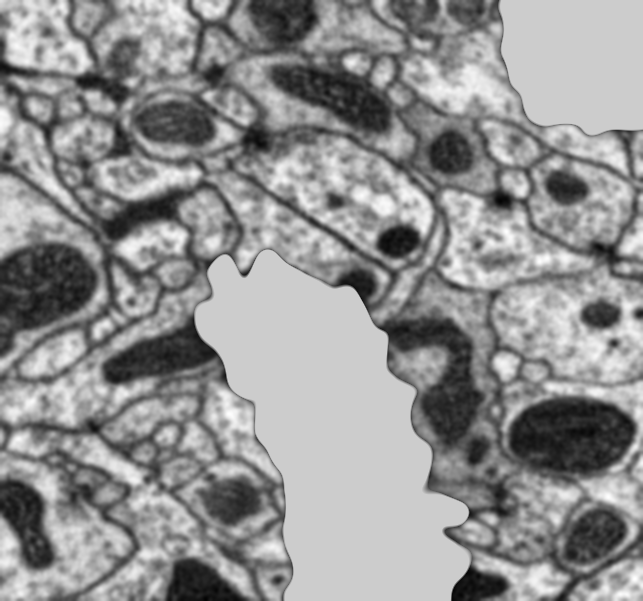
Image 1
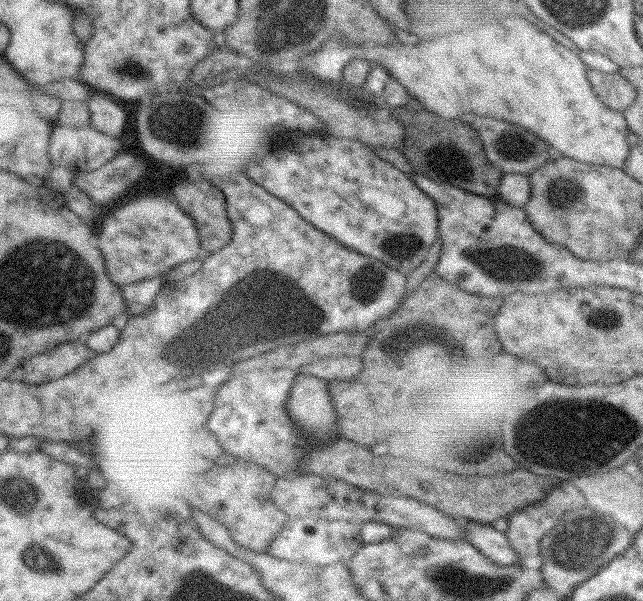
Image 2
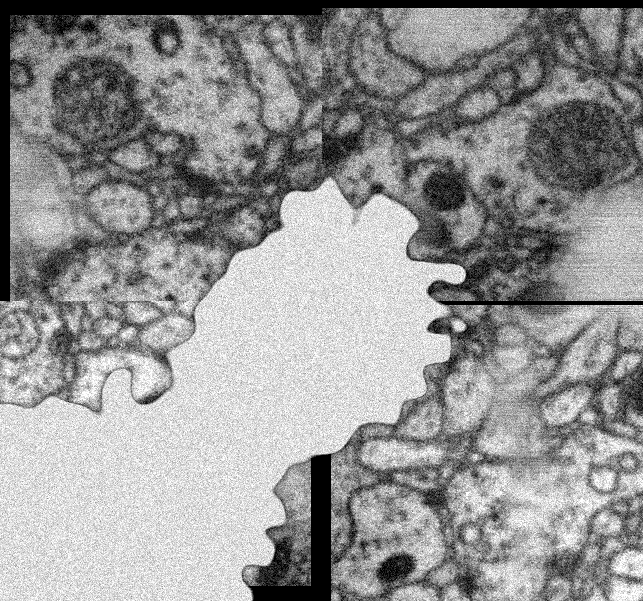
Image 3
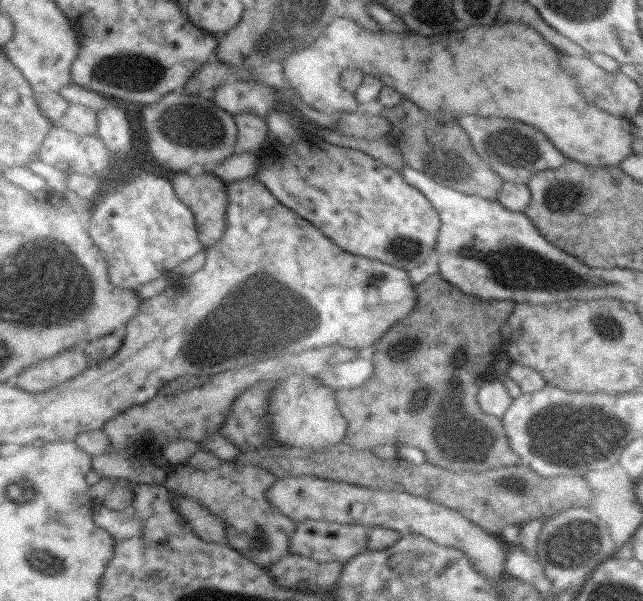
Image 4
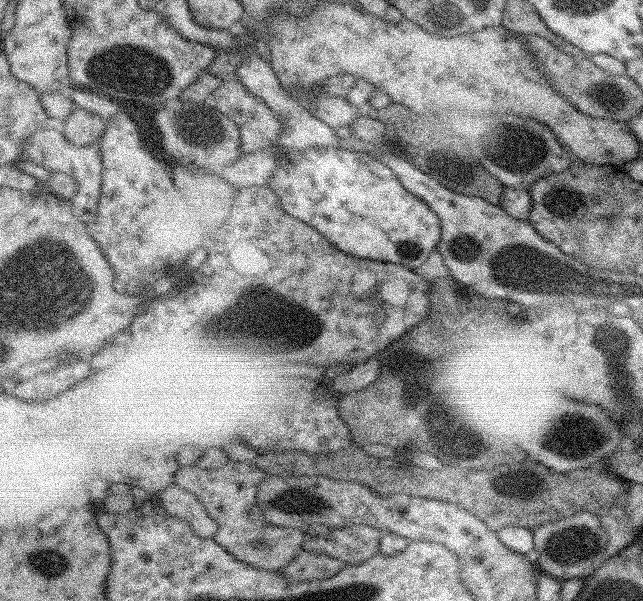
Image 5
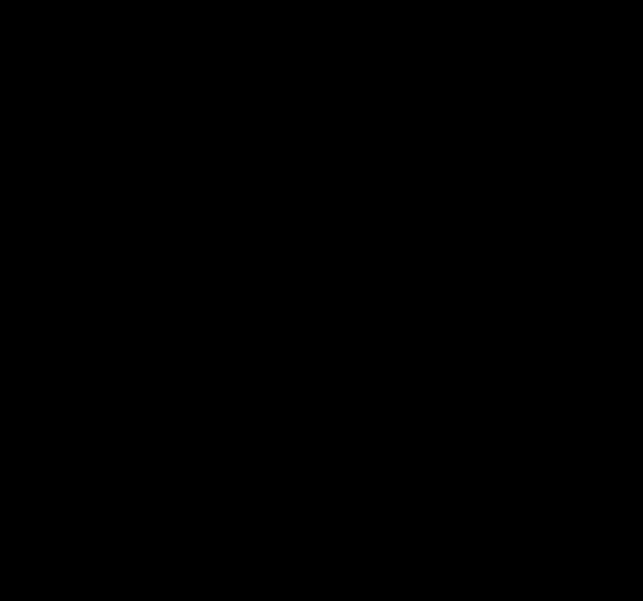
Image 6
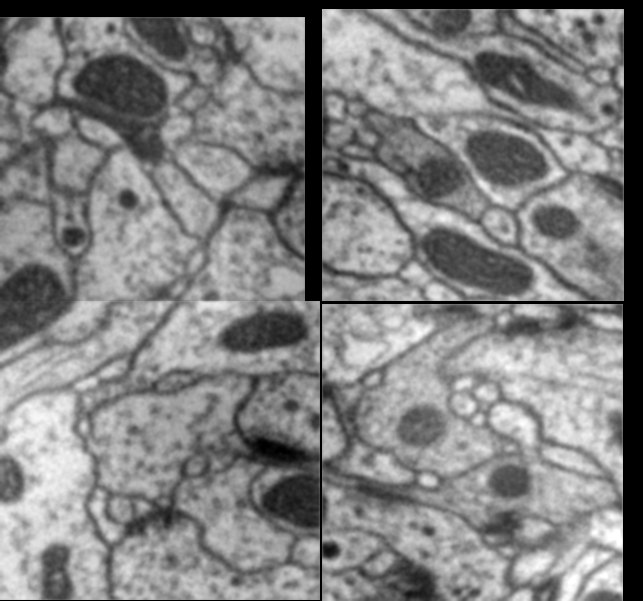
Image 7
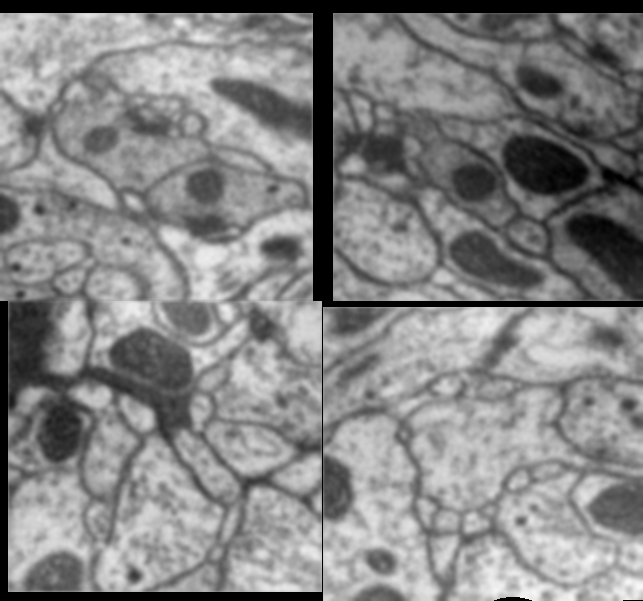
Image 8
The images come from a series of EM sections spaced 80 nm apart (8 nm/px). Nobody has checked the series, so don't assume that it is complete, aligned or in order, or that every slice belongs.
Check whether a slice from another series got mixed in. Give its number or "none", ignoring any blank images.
3

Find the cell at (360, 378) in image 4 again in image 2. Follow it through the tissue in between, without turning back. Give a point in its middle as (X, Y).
(341, 369)

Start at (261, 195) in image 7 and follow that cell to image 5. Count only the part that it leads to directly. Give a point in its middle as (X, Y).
(252, 170)

